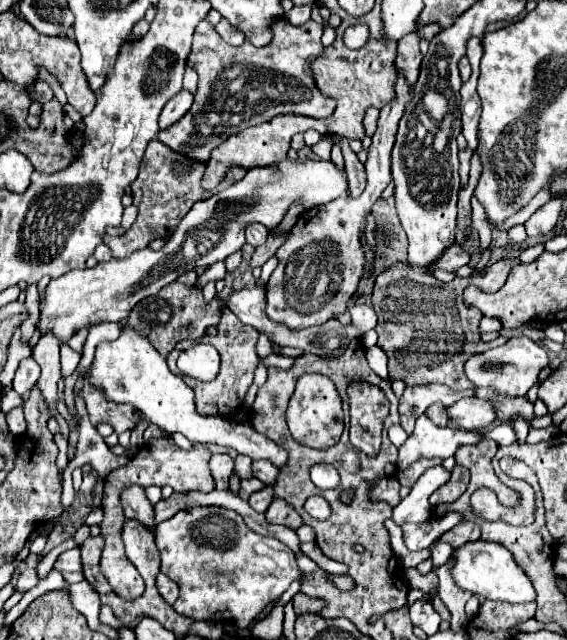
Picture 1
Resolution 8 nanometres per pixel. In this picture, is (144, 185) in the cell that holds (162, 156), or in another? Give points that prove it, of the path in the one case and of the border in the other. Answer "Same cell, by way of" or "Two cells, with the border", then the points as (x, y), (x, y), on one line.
Same cell, by way of (150, 171)

